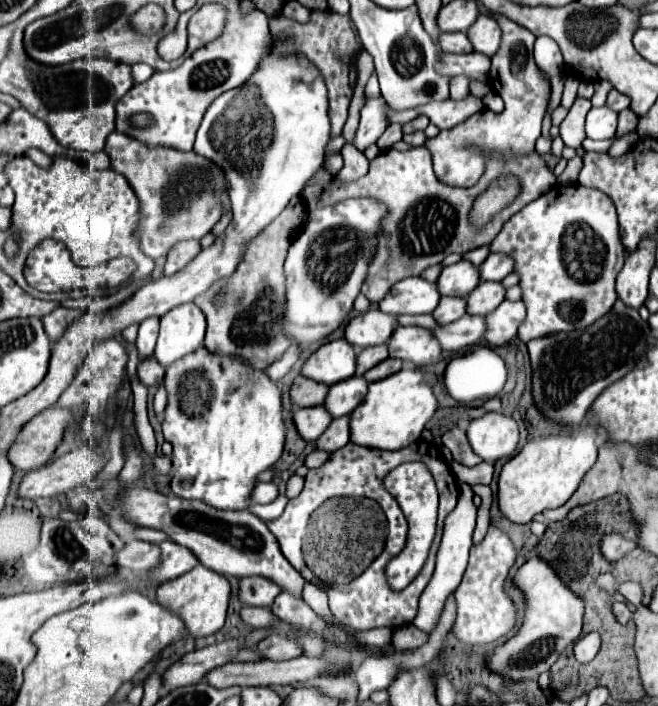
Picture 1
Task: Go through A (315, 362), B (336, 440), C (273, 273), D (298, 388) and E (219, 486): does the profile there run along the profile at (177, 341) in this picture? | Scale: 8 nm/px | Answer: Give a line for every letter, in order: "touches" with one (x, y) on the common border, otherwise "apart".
A: apart
B: apart
C: touches (205, 320)
D: apart
E: touches (183, 356)

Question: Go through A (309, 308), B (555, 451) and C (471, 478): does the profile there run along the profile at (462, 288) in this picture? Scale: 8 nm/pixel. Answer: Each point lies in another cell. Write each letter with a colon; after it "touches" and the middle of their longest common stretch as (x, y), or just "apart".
A: apart
B: apart
C: apart

